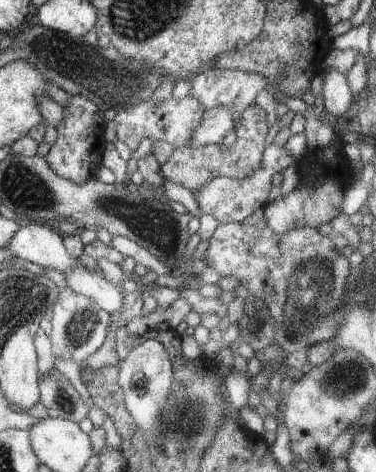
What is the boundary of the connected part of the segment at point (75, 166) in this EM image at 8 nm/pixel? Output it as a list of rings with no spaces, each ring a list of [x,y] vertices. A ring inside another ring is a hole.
[[[69,95],[69,103],[63,109],[64,117],[57,128],[57,141],[44,159],[57,176],[79,185],[96,178],[97,167],[102,165],[107,122],[104,112],[92,100],[82,96]]]

